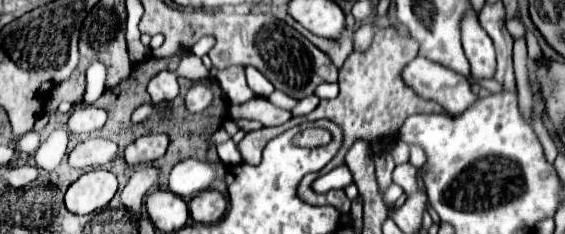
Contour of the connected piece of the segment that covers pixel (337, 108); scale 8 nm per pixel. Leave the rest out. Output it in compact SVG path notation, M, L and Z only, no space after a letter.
M385 27L385 29L379 29L373 37L373 45L367 53L357 53L353 51L345 65L339 69L339 95L337 99L331 99L331 101L321 101L319 107L309 113L307 117L291 117L287 123L279 125L279 127L263 127L259 131L251 131L243 137L243 141L237 145L239 151L241 151L241 157L245 163L249 165L257 165L261 161L261 151L263 147L273 139L277 137L279 133L291 129L293 125L301 125L305 121L317 121L317 119L329 119L329 121L335 121L341 129L343 129L343 145L337 153L337 157L318 173L307 174L299 184L297 194L303 201L307 201L309 205L335 207L341 215L349 213L351 209L351 201L347 199L345 191L343 189L337 189L337 191L327 191L327 193L315 193L311 188L311 183L317 178L326 173L329 173L333 167L337 167L341 163L341 157L347 153L347 149L353 145L355 139L375 139L381 143L381 139L385 137L383 141L383 147L387 147L393 137L391 137L391 131L395 131L409 115L413 113L443 113L441 105L439 103L433 103L429 99L423 99L423 97L417 97L417 93L413 93L413 89L409 85L405 85L403 81L403 69L409 61L413 61L417 57L417 43L413 39L409 39L409 35L401 35L397 29L393 27Z

